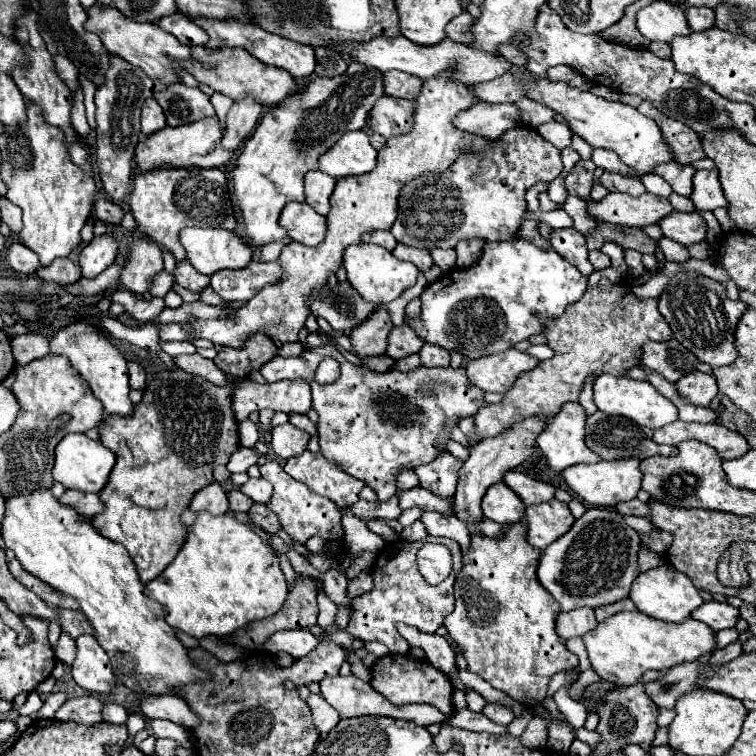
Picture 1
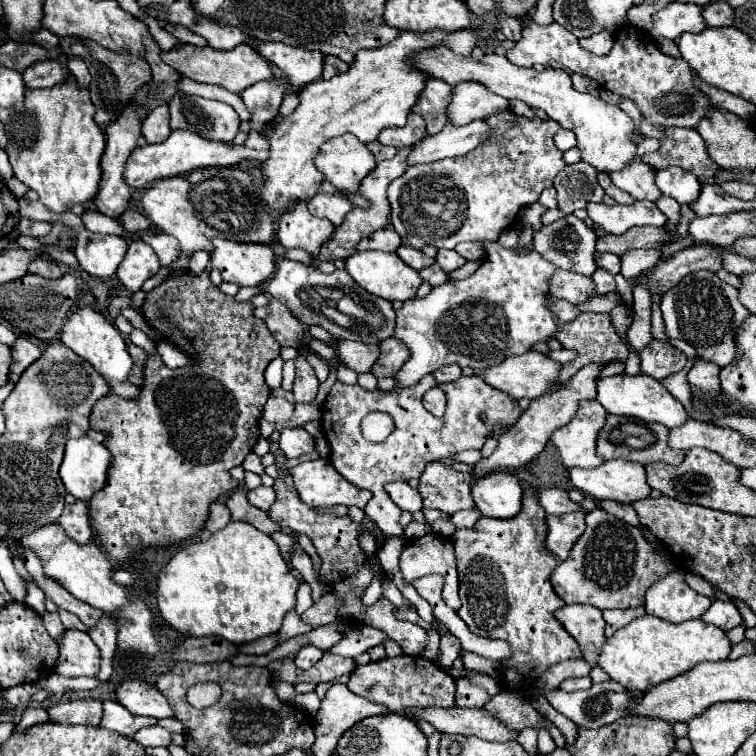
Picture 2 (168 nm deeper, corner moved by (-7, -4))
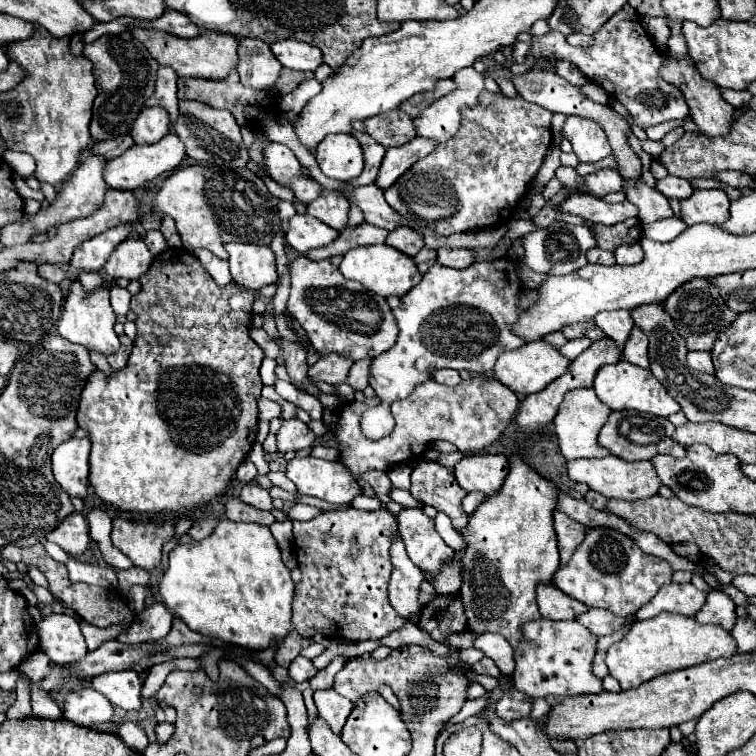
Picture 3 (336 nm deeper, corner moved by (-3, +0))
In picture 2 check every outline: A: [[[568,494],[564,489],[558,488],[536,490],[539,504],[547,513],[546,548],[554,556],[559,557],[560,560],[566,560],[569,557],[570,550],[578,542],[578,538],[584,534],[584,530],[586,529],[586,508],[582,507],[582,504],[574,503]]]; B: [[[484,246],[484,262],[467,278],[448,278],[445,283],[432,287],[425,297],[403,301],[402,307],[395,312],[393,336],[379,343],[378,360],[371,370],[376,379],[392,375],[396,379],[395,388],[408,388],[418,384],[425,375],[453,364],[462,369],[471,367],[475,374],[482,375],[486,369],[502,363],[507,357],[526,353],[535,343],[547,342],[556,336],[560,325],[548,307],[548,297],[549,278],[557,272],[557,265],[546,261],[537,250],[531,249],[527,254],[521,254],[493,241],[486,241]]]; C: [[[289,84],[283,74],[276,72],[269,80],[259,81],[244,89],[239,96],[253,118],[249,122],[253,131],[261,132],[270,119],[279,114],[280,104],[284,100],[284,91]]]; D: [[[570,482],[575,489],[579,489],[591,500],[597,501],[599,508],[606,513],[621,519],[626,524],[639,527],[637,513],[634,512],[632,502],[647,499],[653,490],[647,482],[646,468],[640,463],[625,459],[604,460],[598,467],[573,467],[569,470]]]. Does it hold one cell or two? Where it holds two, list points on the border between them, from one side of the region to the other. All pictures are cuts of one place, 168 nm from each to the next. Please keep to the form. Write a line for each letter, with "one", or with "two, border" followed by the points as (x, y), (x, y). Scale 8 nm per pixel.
A: two, border (585, 513), (582, 510), (576, 510), (563, 514), (547, 515)
B: two, border (393, 336), (407, 348), (409, 353), (408, 358), (393, 375)
C: one
D: two, border (597, 502), (600, 499), (610, 498), (631, 504)

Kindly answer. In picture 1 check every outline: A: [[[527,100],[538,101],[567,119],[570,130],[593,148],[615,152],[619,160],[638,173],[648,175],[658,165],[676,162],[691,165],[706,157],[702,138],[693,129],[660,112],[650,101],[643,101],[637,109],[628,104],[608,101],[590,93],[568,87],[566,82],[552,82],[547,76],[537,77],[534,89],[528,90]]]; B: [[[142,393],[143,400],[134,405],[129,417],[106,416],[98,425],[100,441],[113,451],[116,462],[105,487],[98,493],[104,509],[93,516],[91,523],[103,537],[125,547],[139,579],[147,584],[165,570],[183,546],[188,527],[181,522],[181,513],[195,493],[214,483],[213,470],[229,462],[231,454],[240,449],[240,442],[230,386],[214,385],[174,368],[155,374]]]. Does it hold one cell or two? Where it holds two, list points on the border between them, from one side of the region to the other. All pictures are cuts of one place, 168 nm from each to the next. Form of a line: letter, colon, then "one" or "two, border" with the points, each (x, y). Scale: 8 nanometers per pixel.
A: two, border (637, 108), (644, 116), (656, 122), (662, 133), (663, 140), (669, 147), (675, 161)
B: one

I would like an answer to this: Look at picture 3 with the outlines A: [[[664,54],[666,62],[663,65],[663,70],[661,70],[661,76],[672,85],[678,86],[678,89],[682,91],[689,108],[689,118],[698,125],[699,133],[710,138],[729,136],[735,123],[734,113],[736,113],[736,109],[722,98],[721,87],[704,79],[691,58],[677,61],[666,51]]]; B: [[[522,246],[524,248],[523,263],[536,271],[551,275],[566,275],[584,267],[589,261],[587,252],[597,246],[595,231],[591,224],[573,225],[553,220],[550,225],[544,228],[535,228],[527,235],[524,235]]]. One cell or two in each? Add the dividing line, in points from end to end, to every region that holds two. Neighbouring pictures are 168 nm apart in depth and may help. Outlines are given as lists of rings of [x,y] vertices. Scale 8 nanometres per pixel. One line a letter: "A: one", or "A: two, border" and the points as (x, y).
A: one
B: one

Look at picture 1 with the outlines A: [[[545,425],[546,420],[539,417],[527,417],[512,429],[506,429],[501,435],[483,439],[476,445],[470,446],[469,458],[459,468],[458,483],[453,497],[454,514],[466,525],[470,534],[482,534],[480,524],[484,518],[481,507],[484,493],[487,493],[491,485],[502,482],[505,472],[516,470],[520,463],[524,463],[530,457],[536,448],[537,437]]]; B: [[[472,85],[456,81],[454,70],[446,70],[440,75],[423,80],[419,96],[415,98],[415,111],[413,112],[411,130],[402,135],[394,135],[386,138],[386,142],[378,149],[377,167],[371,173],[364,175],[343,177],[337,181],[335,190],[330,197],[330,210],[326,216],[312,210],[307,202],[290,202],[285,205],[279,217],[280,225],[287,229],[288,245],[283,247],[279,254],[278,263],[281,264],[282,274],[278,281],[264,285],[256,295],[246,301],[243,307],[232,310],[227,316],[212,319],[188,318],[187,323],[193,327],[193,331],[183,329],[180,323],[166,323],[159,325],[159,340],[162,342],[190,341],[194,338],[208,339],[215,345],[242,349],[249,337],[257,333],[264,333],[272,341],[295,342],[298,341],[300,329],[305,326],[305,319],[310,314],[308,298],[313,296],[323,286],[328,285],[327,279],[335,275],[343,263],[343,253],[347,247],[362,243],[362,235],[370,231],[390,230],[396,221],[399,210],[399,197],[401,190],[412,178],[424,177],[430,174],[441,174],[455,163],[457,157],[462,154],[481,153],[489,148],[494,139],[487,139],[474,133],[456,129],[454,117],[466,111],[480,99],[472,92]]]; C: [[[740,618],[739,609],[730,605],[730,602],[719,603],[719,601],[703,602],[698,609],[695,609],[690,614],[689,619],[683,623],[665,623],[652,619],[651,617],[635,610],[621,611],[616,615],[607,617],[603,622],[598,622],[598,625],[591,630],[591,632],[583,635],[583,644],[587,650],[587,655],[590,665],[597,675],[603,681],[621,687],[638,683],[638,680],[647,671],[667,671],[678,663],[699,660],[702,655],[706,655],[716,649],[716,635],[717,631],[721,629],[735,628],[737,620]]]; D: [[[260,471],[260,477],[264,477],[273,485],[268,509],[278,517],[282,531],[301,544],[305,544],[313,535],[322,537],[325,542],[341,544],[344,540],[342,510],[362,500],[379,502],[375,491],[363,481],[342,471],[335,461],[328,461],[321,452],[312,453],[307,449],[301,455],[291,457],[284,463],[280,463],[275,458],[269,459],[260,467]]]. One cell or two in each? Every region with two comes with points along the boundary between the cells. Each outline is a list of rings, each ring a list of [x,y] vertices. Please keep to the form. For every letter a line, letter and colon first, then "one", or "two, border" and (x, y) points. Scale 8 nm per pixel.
A: one
B: two, border (326, 216), (325, 236), (321, 242), (311, 247), (290, 240)
C: two, border (690, 617), (704, 622), (715, 632)
D: two, border (283, 463), (283, 469), (288, 474), (305, 484), (312, 491), (326, 496), (342, 509)

